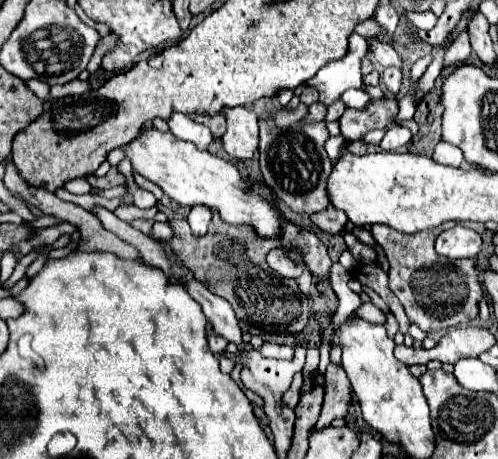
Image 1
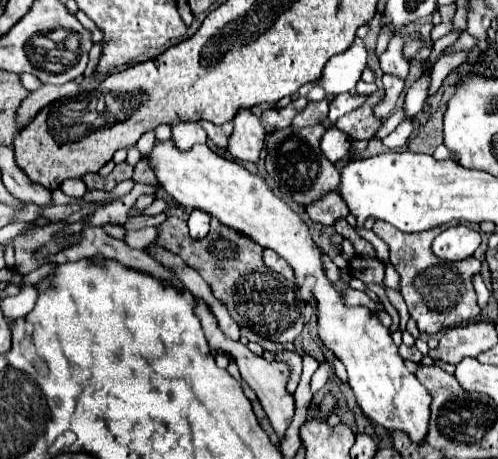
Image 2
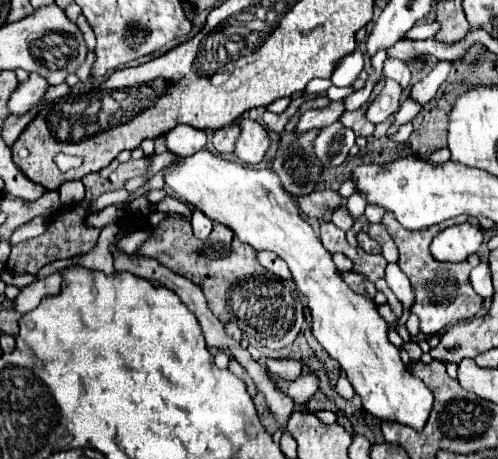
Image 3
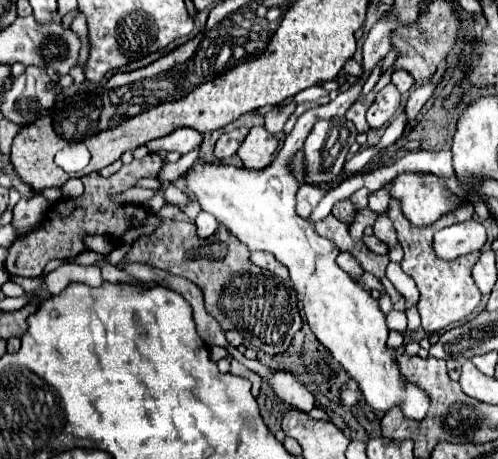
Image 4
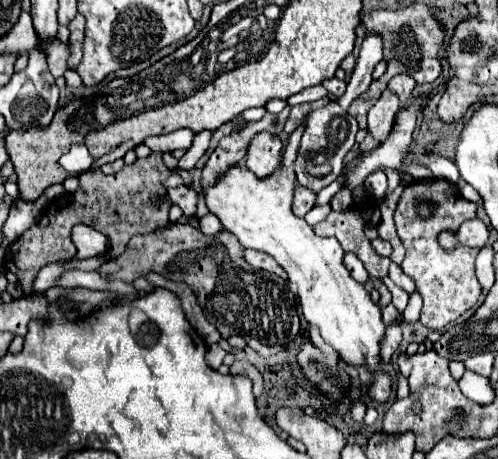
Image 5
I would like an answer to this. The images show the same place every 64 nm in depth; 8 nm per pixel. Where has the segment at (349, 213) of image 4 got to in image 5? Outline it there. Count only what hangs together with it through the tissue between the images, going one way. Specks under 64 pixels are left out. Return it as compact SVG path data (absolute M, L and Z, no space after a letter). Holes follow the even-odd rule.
M342 188L338 194L332 196L330 206L332 206L332 210L348 210L352 206L352 192Z

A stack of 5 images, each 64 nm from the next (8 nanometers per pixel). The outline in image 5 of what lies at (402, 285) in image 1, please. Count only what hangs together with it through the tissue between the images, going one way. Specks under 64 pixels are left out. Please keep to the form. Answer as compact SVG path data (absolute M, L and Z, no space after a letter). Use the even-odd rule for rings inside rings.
M428 178L428 180L416 180L410 182L398 202L398 208L394 212L394 222L398 236L406 248L406 258L402 262L402 270L406 276L410 276L416 284L416 290L422 294L424 306L420 312L420 322L430 330L440 330L448 322L458 320L466 310L476 306L482 288L474 274L474 260L478 250L468 246L456 246L454 250L446 250L438 244L438 234L446 230L454 230L454 224L462 224L466 220L476 218L476 204L462 198L456 184L442 180L442 178ZM416 196L432 196L440 208L428 216L428 220L420 220L416 212L412 212L412 200Z

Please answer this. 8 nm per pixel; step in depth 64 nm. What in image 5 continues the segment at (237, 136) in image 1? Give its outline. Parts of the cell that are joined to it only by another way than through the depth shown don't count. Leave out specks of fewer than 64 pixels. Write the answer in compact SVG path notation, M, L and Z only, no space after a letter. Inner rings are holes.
M260 132L252 138L246 154L246 166L260 178L268 178L282 164L282 140L270 132Z

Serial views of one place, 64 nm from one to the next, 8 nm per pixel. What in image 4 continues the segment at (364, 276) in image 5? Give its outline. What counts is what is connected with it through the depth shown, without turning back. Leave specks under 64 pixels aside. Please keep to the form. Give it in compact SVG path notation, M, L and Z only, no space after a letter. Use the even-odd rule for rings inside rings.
M342 252L342 254L338 256L338 266L340 266L342 270L346 270L352 278L360 278L360 276L364 274L362 266L354 260L354 256L352 256L350 252Z

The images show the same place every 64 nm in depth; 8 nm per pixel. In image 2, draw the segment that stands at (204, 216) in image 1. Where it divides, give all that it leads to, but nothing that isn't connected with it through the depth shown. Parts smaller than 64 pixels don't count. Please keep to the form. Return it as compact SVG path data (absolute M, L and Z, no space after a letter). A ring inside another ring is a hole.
M194 210L188 218L188 226L190 226L190 236L192 238L204 238L210 230L210 216L202 210Z

